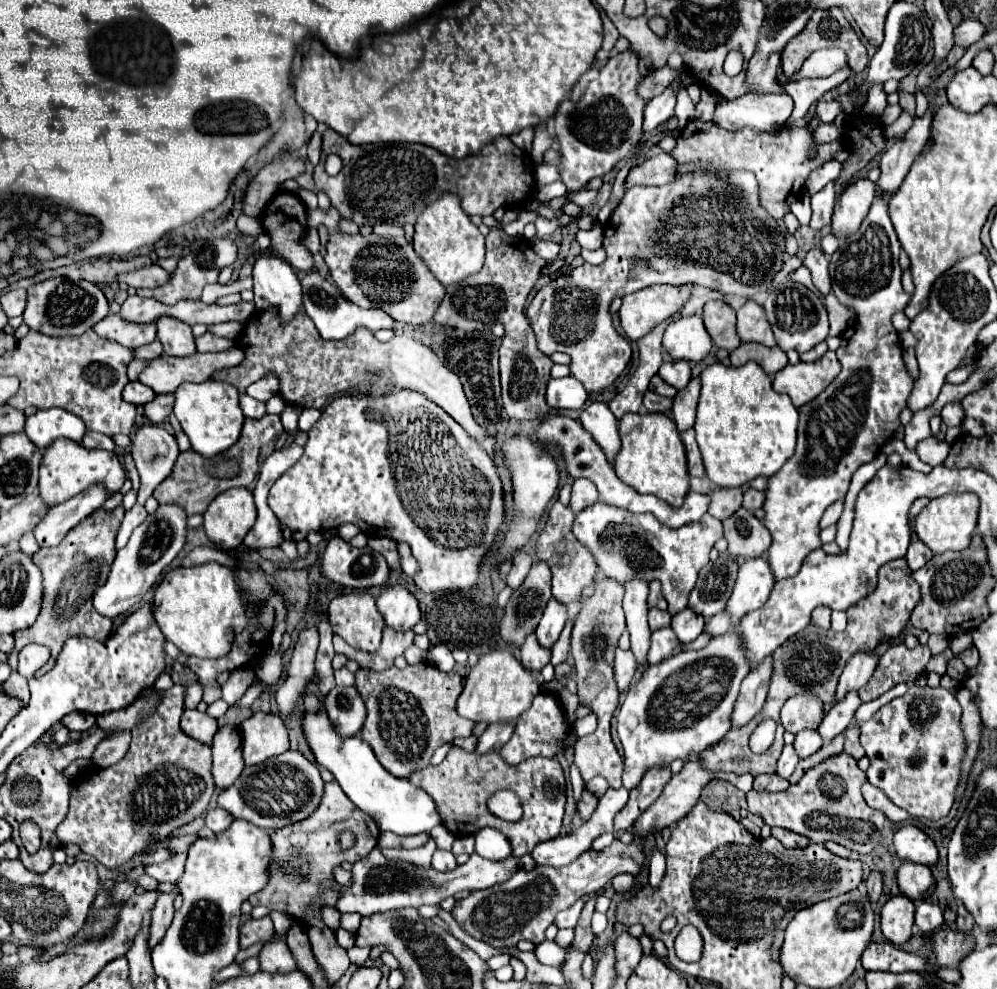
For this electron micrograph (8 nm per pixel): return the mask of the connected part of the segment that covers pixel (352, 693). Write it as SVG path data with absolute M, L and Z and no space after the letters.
M334 687L324 697L326 713L336 727L340 739L350 739L360 733L362 723L366 719L366 707L356 691L356 687Z

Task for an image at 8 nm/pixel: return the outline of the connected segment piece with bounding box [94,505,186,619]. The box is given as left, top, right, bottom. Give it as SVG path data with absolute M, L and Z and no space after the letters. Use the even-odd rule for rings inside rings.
M168 505L158 507L154 515L148 515L148 521L144 521L140 527L136 527L130 535L130 541L124 549L116 553L116 559L112 563L112 569L108 573L108 579L104 587L100 587L94 595L94 607L104 617L118 617L132 609L140 599L148 593L148 589L158 581L162 571L176 559L176 555L182 551L186 541L186 513L182 507Z

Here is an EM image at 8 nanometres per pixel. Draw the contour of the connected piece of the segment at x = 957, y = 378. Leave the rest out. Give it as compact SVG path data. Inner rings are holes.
M976 359L965 367L956 368L955 370L951 371L946 377L946 382L961 384L966 381L967 378L975 371L975 361Z

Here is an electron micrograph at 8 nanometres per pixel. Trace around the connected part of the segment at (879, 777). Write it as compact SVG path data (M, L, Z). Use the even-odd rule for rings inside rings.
M910 687L906 695L880 707L870 721L860 727L860 743L870 759L866 771L868 781L914 817L932 821L946 817L954 803L964 753L960 715L962 709L954 693L942 687ZM922 707L928 707L926 713Z

